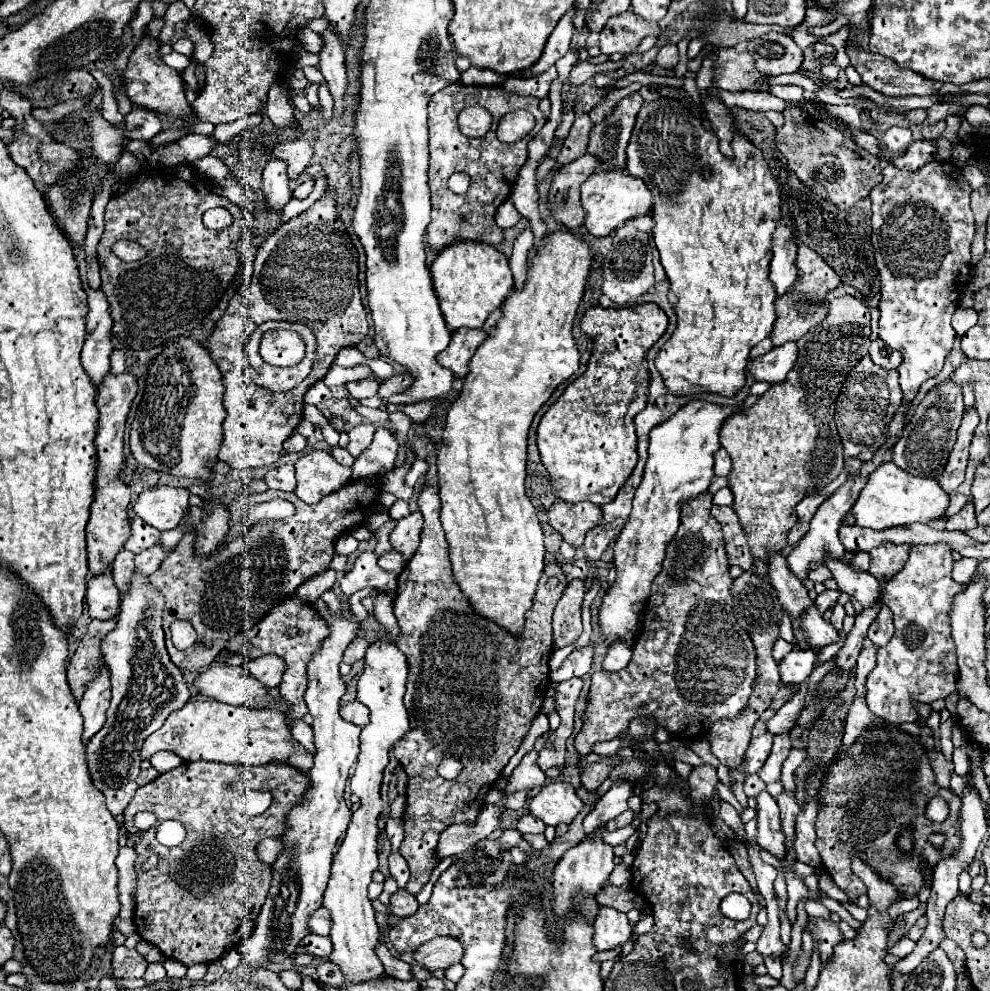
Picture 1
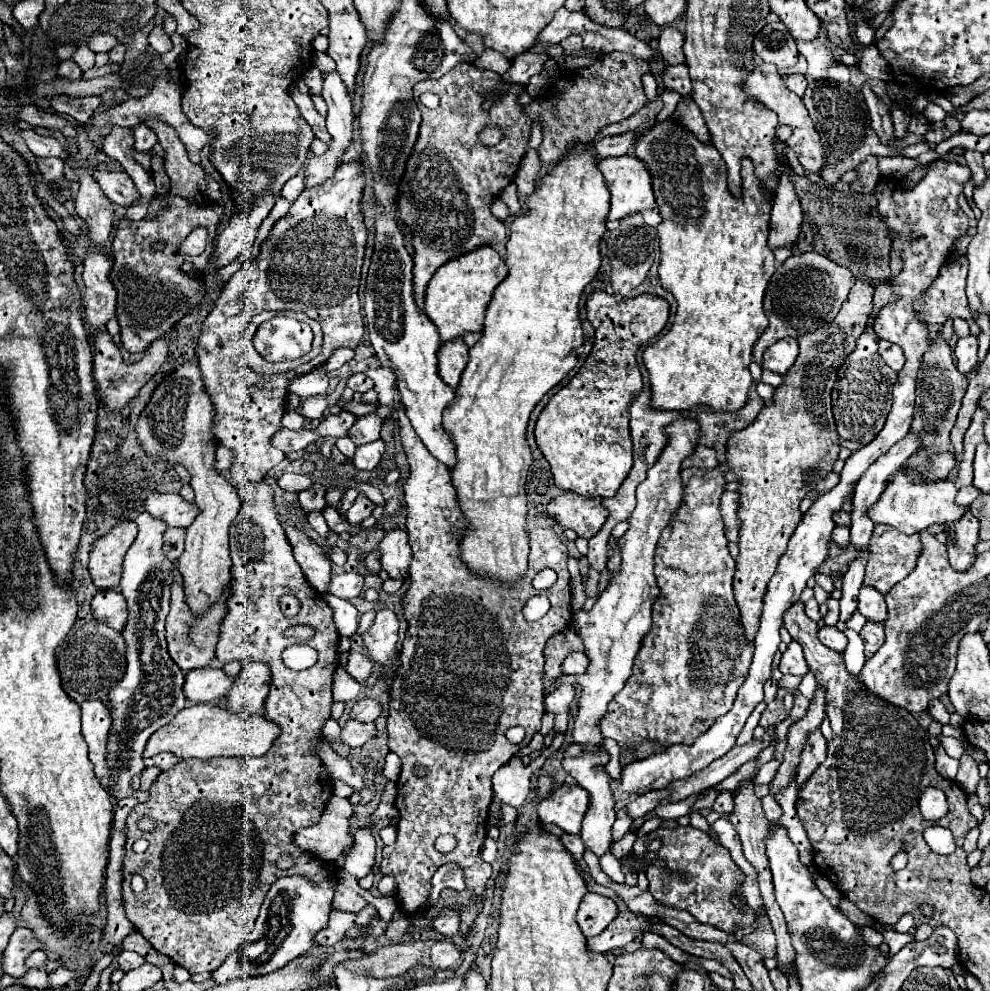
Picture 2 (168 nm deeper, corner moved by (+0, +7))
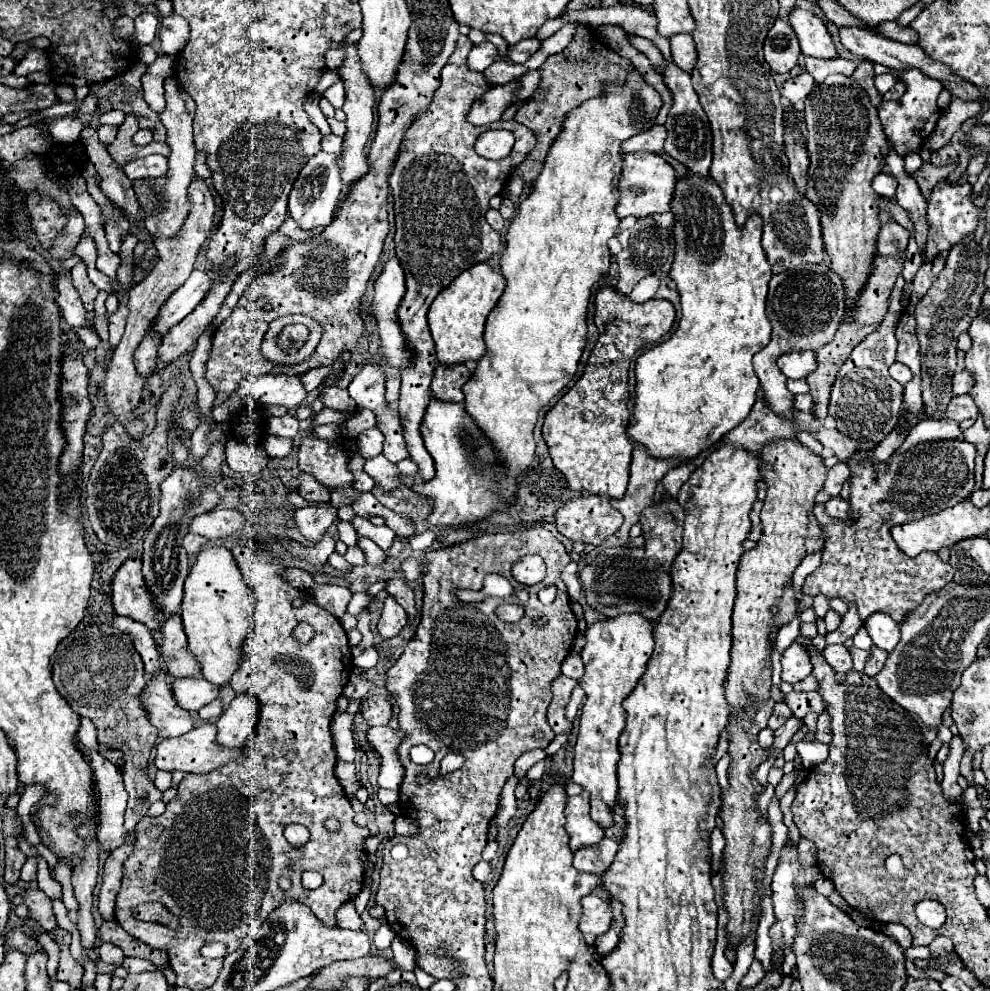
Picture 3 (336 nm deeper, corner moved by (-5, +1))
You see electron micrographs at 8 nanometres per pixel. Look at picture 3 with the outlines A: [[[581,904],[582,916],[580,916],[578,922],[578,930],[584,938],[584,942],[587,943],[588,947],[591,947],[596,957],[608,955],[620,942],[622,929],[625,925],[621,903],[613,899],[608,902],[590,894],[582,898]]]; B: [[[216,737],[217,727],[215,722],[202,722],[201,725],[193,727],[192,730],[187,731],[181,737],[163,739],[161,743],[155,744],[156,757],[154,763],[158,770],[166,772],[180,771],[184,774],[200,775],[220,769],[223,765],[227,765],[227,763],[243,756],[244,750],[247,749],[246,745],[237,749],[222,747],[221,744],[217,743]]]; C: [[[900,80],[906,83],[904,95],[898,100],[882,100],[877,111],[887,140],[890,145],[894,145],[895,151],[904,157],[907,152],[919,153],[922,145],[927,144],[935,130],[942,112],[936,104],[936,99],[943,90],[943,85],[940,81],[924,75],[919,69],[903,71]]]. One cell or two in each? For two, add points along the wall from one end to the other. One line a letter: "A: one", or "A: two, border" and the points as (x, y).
A: two, border (609, 902), (612, 914), (609, 926), (594, 940), (592, 948)
B: one
C: one

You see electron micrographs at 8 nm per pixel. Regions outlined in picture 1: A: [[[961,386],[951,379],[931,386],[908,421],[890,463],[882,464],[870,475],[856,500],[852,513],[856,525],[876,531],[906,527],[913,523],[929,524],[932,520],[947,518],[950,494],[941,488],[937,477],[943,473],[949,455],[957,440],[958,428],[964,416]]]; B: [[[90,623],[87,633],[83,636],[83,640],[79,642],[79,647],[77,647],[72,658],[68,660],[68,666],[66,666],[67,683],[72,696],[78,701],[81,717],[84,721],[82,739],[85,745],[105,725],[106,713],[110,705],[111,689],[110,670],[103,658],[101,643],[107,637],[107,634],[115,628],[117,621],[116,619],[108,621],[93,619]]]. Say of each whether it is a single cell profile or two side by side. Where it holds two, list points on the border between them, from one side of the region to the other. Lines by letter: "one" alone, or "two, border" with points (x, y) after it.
A: two, border (892, 462), (914, 475), (929, 476), (935, 479)
B: two, border (105, 665), (97, 671), (88, 683), (79, 701)

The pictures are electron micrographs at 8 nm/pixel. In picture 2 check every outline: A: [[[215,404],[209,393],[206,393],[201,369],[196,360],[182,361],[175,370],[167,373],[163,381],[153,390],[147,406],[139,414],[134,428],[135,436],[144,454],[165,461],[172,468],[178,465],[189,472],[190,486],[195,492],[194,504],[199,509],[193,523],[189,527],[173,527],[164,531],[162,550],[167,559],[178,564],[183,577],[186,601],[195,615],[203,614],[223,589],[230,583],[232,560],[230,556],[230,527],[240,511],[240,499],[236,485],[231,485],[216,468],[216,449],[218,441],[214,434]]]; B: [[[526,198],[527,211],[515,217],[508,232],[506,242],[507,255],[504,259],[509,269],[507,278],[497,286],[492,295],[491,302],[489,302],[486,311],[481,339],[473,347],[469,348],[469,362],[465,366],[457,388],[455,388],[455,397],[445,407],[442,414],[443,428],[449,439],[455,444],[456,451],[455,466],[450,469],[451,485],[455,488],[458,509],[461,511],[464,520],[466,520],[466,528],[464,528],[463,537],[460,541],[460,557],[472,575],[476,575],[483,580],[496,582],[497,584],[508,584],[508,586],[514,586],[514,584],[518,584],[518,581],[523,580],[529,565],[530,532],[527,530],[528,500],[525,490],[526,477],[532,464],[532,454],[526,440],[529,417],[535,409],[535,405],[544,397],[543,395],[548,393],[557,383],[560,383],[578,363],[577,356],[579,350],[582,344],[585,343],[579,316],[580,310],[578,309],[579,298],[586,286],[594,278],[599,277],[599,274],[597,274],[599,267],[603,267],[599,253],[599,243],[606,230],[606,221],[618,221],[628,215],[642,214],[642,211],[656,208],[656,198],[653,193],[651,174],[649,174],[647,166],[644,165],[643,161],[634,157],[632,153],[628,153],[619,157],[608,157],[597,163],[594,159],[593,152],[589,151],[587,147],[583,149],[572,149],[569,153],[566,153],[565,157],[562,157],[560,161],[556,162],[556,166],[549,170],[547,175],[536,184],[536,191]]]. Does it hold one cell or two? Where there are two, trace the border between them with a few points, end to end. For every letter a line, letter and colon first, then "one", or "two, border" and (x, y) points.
A: two, border (186, 528), (183, 550), (176, 559), (176, 562)
B: two, border (597, 163), (597, 168), (603, 177), (609, 194), (609, 210), (606, 215), (608, 219)

